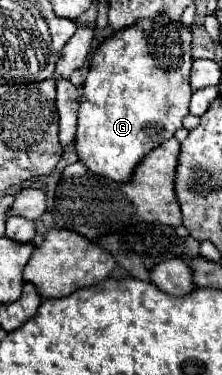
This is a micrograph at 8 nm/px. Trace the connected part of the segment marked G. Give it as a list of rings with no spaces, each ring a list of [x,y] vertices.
[[[154,16],[154,18],[140,18],[136,20],[136,24],[132,24],[130,28],[118,30],[114,32],[110,38],[106,38],[98,50],[94,52],[92,60],[90,60],[90,70],[88,76],[84,80],[82,86],[82,96],[80,96],[80,108],[78,108],[78,130],[76,130],[76,154],[78,158],[98,176],[116,180],[116,182],[128,182],[130,174],[134,170],[134,166],[154,148],[160,146],[162,142],[170,140],[174,136],[174,132],[178,128],[182,128],[182,120],[188,114],[188,104],[190,104],[190,96],[192,96],[192,88],[190,88],[190,68],[192,68],[192,30],[188,26],[182,24],[182,20],[172,20],[170,16]]]

